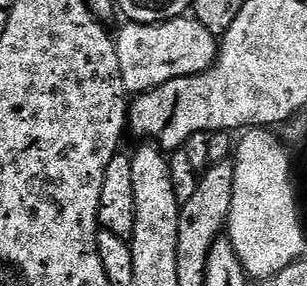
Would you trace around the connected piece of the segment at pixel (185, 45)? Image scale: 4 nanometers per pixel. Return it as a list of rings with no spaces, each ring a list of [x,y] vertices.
[[[193,16],[174,18],[157,25],[141,25],[139,22],[124,23],[115,36],[118,67],[121,68],[123,89],[135,96],[151,91],[169,80],[189,78],[209,69],[219,55],[216,35],[209,33]]]

